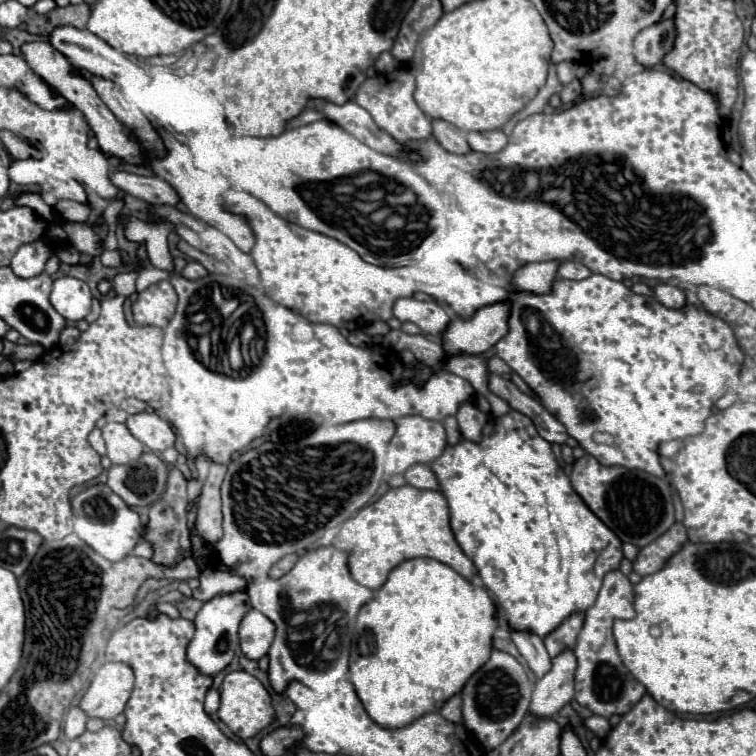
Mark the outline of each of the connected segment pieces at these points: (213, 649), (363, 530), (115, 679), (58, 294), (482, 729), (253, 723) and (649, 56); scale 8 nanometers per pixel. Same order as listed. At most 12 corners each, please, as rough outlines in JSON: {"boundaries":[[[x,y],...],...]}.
{"boundaries":[[[245,591],[203,603],[187,659],[203,675],[231,663]],[[409,485],[347,519],[335,543],[373,591],[399,563],[473,561],[439,491]],[[105,663],[79,707],[103,721],[123,713],[135,675]],[[75,277],[53,281],[51,305],[67,321],[91,311],[91,291]],[[493,649],[465,683],[463,723],[493,751],[521,723],[531,683]],[[233,671],[221,685],[219,719],[241,739],[273,719],[257,677]],[[675,19],[635,37],[635,59],[655,67],[675,45]]]}

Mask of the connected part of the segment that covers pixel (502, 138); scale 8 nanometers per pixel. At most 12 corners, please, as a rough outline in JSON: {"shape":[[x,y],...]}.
{"shape":[[503,131],[467,133],[473,151],[491,155],[505,149]]}

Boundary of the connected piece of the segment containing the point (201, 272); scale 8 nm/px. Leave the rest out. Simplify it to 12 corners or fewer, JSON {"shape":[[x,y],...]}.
{"shape":[[191,261],[181,271],[187,279],[201,279],[207,275],[201,263]]}

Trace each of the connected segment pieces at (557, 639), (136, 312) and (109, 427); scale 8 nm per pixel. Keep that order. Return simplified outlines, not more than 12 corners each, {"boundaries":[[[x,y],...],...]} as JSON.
{"boundaries":[[[583,613],[569,615],[543,639],[551,657],[573,649]],[[169,281],[139,293],[131,311],[137,325],[165,329],[177,293]],[[107,423],[103,439],[113,465],[137,461],[143,453],[127,425]]]}

